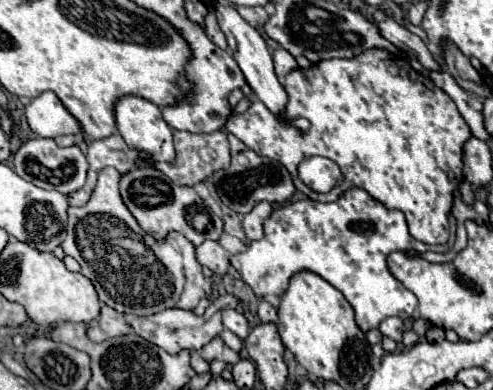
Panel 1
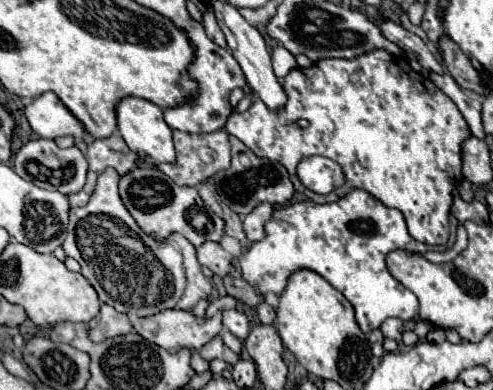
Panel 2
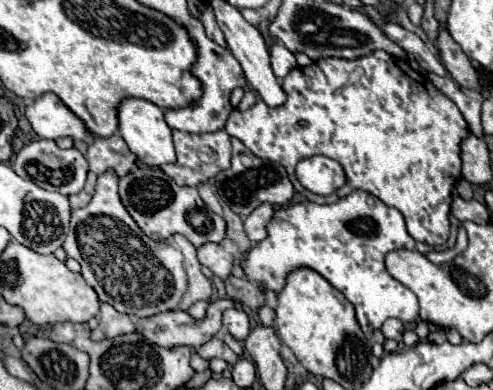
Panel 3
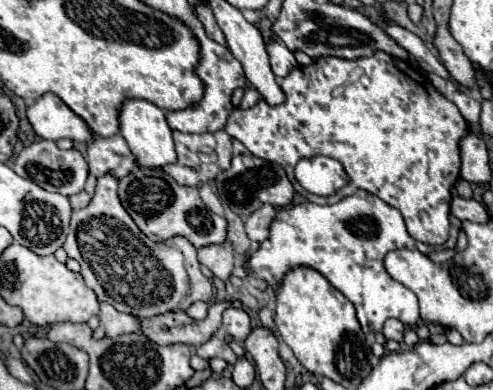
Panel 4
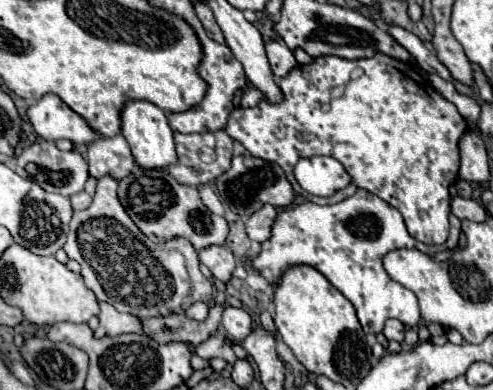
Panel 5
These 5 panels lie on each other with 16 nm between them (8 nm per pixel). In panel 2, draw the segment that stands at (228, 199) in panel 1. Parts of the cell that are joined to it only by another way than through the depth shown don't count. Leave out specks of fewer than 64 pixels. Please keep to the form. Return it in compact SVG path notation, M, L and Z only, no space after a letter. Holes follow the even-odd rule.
M250 150L242 152L242 154L234 154L232 156L232 166L228 170L218 172L214 176L214 184L216 184L216 192L218 192L220 200L228 208L232 208L236 214L242 214L242 216L252 212L252 208L256 208L262 202L282 206L294 196L294 186L288 178L286 168L282 164L272 162L272 160L260 158Z

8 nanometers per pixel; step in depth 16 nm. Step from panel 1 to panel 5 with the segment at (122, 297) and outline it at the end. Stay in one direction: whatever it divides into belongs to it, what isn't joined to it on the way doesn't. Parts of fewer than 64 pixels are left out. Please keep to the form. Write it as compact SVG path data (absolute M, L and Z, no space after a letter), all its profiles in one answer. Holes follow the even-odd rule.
M108 176L98 180L92 204L86 210L74 212L70 222L64 250L68 258L80 264L86 286L98 300L112 304L118 312L140 318L184 312L198 300L208 304L212 300L212 282L202 276L198 254L192 244L188 244L188 240L168 240L164 244L148 240L124 212L116 188L118 182Z

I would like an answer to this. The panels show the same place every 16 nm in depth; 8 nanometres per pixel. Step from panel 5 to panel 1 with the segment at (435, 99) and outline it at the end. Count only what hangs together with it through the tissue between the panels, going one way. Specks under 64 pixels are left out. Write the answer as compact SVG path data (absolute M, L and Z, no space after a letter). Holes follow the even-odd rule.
M386 50L362 52L356 58L332 58L320 60L310 68L296 68L284 78L284 90L288 92L288 104L282 114L272 114L258 98L252 100L244 114L232 114L226 122L226 132L240 138L258 156L280 162L292 176L296 190L304 192L314 202L334 202L350 188L362 188L372 198L380 200L386 208L400 210L406 216L410 234L424 244L446 244L448 242L448 214L454 200L454 190L464 180L462 174L462 146L468 136L472 136L468 124L460 116L456 104L426 78L412 70L412 66ZM296 118L308 118L310 128L298 130L290 122ZM310 156L324 156L334 160L342 172L344 182L328 194L316 194L296 174L298 164Z

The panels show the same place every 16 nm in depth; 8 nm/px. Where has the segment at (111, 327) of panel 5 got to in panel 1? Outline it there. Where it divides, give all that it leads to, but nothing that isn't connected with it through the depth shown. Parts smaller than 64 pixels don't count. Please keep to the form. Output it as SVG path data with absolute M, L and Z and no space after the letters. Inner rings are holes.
M104 306L102 312L100 312L100 326L96 328L90 328L88 330L88 336L94 340L94 342L104 342L108 338L114 338L114 336L124 336L128 334L132 328L130 324L126 322L124 314L116 312L114 308L110 306Z

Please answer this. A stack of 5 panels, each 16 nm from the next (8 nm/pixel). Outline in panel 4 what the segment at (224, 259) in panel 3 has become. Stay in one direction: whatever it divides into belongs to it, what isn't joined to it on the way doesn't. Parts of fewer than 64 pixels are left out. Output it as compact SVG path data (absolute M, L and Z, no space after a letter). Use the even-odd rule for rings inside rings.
M210 244L210 246L204 246L198 250L198 260L200 264L208 266L212 270L212 274L220 280L228 280L232 270L234 270L234 254L228 252L224 246L220 244Z

